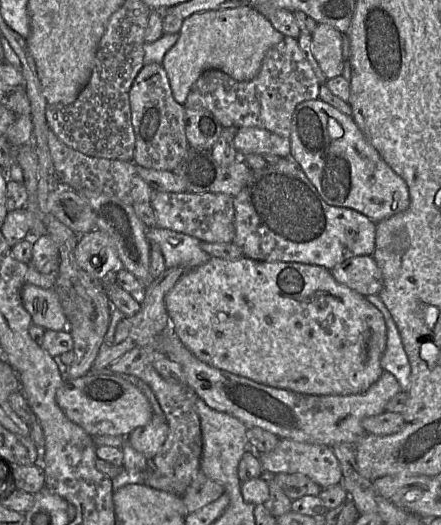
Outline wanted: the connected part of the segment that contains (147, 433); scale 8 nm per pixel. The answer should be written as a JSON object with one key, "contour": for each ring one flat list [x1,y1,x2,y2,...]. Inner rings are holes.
{"contour":[[153,412,152,419,147,425,134,429,127,437,136,451,152,461,165,443,167,433,168,424,165,414,159,415]]}

